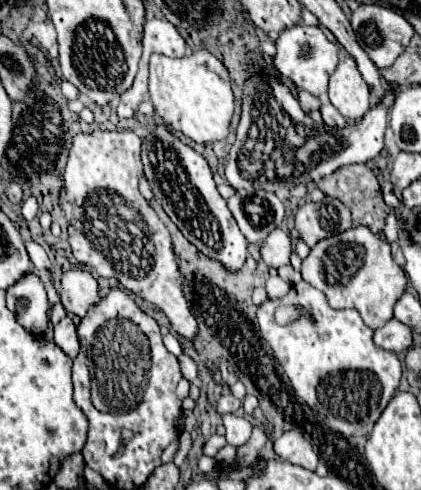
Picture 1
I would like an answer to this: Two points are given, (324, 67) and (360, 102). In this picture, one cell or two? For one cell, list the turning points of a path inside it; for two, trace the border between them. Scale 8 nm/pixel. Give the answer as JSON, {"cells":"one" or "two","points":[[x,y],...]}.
{"cells":"two","points":[[327,95],[330,77],[332,76],[332,73],[334,73],[334,71],[336,70],[339,60]]}

